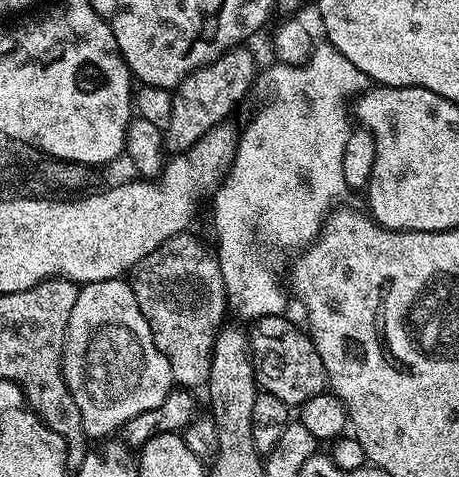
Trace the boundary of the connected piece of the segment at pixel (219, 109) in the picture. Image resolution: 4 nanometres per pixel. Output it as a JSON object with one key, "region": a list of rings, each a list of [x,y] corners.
{"region":[[[247,45],[230,47],[224,55],[217,57],[212,63],[191,71],[173,91],[173,114],[165,132],[165,143],[172,152],[182,153],[209,129],[226,124],[227,119],[235,111],[235,106],[246,97],[255,83],[255,74],[259,71],[259,63]]]}

